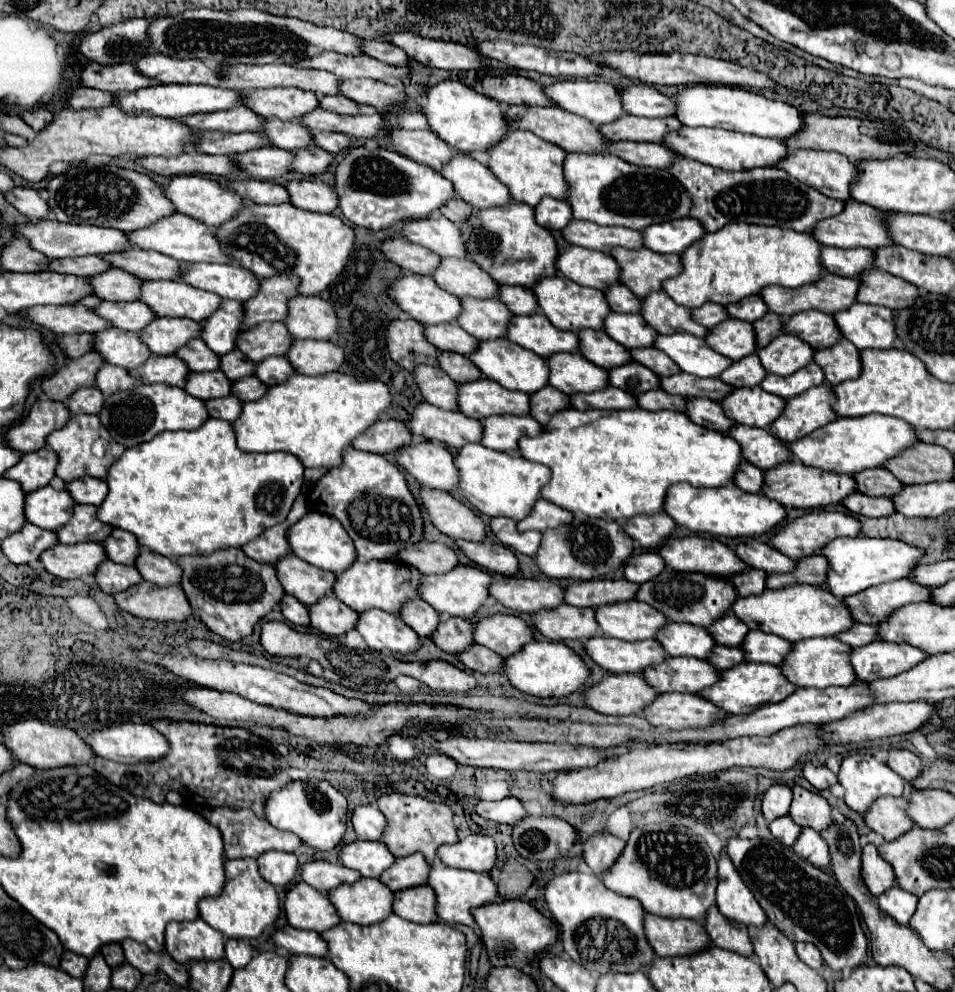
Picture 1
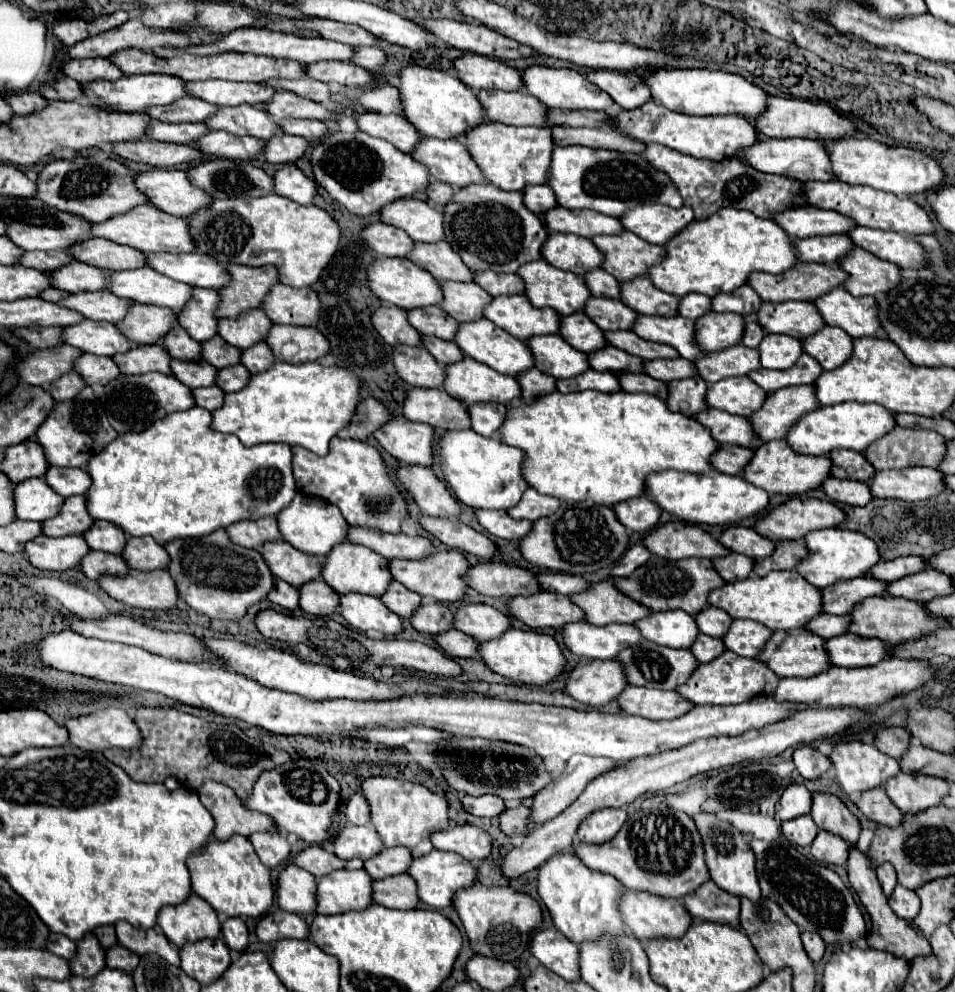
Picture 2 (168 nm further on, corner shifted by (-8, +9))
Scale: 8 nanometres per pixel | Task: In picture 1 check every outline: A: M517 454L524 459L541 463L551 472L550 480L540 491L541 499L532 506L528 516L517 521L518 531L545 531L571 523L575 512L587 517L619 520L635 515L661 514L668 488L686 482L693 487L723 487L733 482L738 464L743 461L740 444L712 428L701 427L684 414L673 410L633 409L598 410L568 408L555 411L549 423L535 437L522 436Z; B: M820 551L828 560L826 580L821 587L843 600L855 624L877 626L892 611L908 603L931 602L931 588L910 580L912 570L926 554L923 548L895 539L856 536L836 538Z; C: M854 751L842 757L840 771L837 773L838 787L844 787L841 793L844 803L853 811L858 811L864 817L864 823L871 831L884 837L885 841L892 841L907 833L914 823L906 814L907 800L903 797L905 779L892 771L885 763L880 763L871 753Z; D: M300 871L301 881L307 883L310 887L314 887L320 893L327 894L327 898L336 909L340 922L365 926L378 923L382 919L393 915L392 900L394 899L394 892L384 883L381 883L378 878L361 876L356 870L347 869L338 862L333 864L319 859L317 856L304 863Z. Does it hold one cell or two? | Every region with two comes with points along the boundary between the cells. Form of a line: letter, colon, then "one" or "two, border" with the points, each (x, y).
A: two, border (541, 498), (550, 500), (573, 513)
B: two, border (909, 578), (904, 577), (894, 581), (882, 582), (842, 599)
C: two, border (901, 796), (879, 796), (861, 814)
D: two, border (361, 878), (353, 882), (342, 883), (325, 892)

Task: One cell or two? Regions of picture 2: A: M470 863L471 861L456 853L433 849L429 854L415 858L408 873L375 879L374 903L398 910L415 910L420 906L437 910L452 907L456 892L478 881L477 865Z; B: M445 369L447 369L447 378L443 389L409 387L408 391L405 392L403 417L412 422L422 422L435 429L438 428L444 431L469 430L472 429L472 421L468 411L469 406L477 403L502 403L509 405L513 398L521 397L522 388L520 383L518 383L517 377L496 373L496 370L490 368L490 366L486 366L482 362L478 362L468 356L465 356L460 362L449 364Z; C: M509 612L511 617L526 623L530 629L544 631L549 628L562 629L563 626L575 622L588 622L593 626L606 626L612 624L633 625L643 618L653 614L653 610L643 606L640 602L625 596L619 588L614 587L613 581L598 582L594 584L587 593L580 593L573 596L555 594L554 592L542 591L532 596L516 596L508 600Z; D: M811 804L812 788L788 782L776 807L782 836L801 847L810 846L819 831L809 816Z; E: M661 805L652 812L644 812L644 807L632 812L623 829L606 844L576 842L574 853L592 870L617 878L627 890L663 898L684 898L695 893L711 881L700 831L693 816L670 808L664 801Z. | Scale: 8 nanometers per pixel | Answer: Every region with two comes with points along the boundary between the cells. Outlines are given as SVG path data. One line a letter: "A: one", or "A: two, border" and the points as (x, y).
A: two, border (408, 873), (415, 879), (416, 891), (419, 902), (422, 905)
B: two, border (442, 389), (453, 397), (457, 397), (467, 407)
C: two, border (569, 597), (583, 612), (585, 621)
D: two, border (808, 814), (803, 813), (780, 821)
E: one

